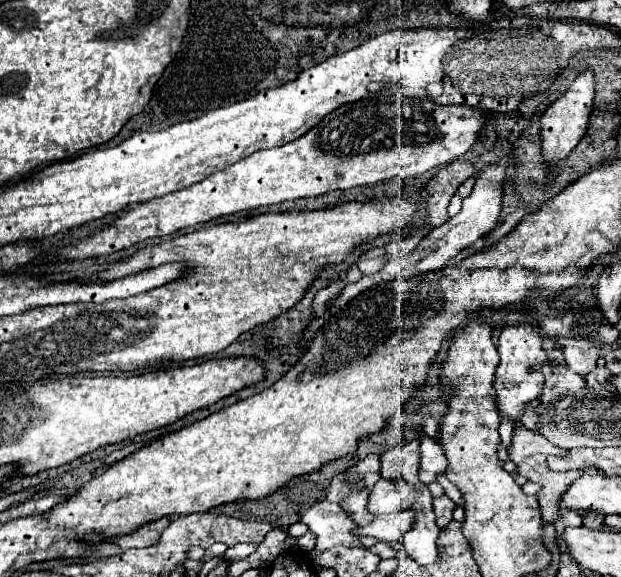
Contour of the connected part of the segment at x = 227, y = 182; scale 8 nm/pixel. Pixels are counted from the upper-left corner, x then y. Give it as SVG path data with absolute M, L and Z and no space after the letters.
M377 97L377 99L363 99L357 103L349 103L345 107L339 107L337 111L329 113L313 131L305 133L303 137L295 139L293 143L257 151L235 165L217 171L215 175L209 175L201 183L195 183L191 187L185 187L181 191L169 193L165 197L157 197L145 203L139 203L131 211L127 211L123 217L115 219L113 225L101 229L97 235L83 239L81 243L73 243L69 247L59 249L59 259L85 259L85 257L97 257L97 255L109 255L121 249L129 249L141 241L147 241L151 237L165 237L171 233L177 233L185 227L195 227L199 223L207 223L213 219L219 219L223 215L257 209L265 205L275 205L283 201L295 201L303 197L317 197L329 191L337 189L351 189L361 185L373 185L379 181L395 179L395 177L415 177L421 173L427 173L435 167L453 163L455 159L463 157L483 135L485 121L493 113L469 107L469 105L435 105L429 99L405 99L405 97Z

